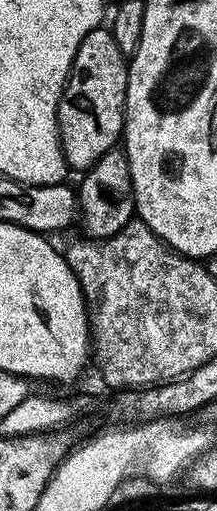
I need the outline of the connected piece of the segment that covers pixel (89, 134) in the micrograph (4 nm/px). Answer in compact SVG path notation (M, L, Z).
M99 27L91 30L79 46L72 62L71 73L68 75L67 85L64 87L63 97L59 103L60 143L64 147L64 157L69 168L79 171L88 170L105 152L115 148L123 136L124 105L126 89L128 88L128 61L121 50L111 30Z

